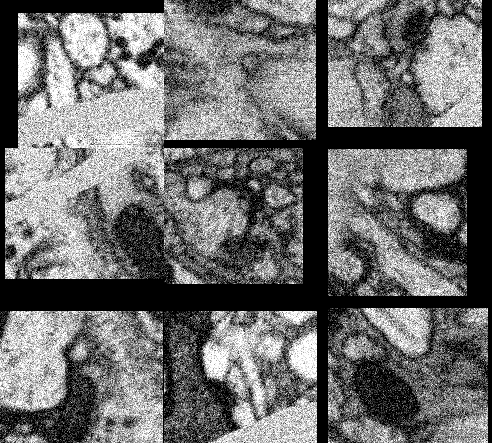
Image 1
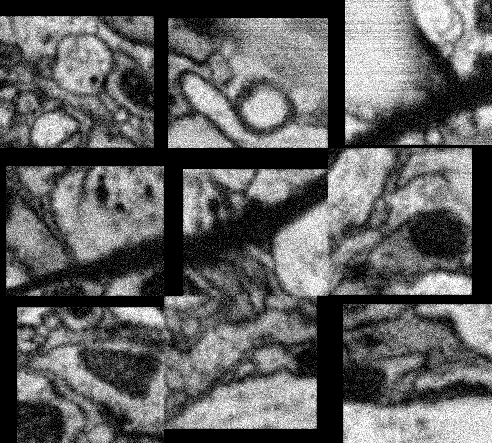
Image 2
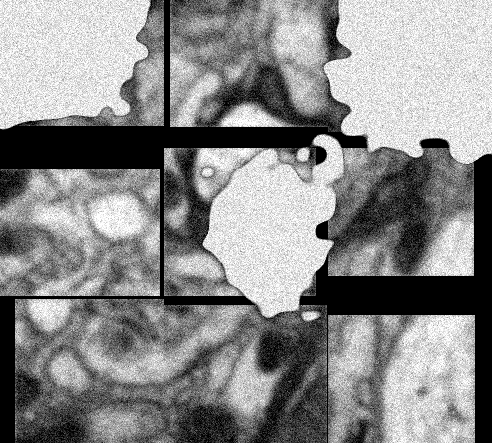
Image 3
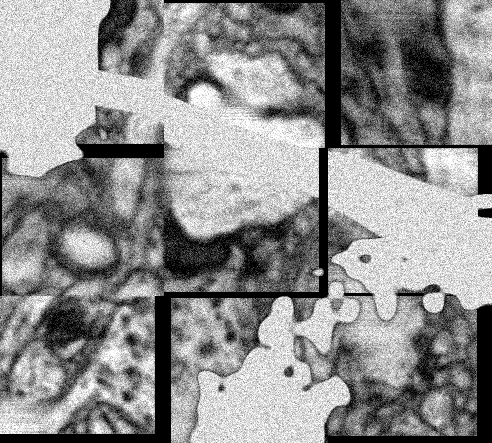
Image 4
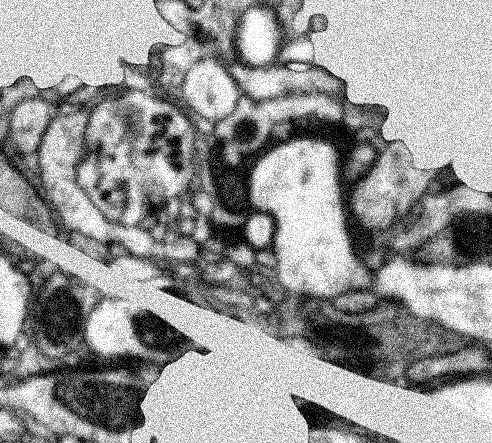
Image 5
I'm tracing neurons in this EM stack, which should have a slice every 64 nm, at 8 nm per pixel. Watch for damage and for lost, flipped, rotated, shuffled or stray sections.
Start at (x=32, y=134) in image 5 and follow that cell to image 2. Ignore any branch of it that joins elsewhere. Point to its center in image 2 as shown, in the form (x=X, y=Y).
(x=38, y=170)

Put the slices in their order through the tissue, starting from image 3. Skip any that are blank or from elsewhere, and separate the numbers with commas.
3, 5, 2, 1, 4

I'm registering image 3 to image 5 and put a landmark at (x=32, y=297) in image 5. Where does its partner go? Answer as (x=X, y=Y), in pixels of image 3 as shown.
(x=185, y=439)

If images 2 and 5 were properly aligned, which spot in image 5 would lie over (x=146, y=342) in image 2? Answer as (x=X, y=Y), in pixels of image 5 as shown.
(x=127, y=377)

